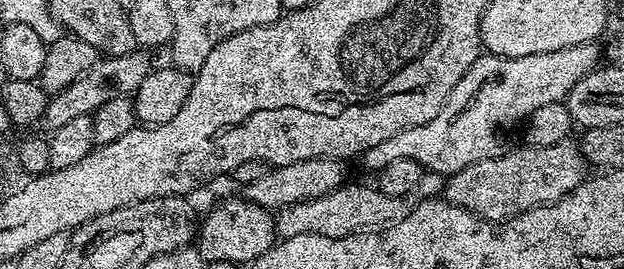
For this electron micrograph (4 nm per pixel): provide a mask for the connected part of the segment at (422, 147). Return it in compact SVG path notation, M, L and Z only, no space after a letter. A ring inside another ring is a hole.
M587 41L538 55L481 55L470 71L458 79L442 111L438 111L430 123L398 131L398 135L378 143L378 147L370 147L362 154L365 167L379 171L386 163L394 163L394 159L414 159L425 170L451 175L462 171L462 167L470 167L470 163L500 157L506 151L504 132L507 129L514 128L519 121L527 122L531 114L546 103L563 102L574 83L601 64L602 49L598 46L596 41Z

